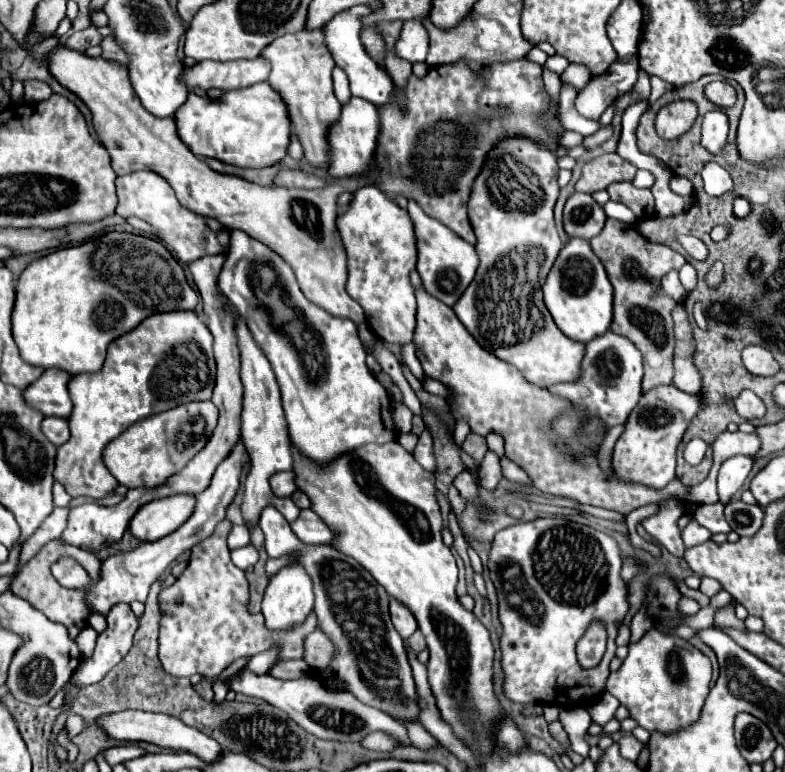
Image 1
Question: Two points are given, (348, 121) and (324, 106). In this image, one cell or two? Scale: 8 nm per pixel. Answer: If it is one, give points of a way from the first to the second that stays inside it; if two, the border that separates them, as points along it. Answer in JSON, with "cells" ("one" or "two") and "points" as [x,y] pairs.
{"cells":"two","points":[[326,169],[328,168],[326,135],[330,125],[340,117],[341,104]]}

